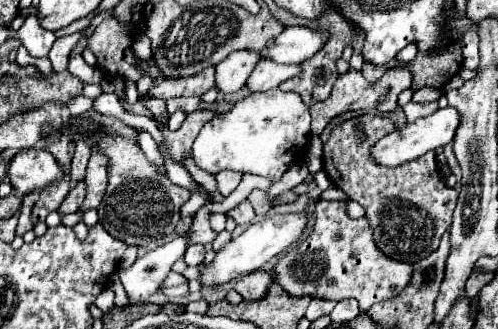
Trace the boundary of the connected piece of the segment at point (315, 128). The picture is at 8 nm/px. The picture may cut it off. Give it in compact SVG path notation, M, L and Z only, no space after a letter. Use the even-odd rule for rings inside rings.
M397 67L397 69L387 69L387 73L375 81L375 83L367 83L365 77L361 75L361 71L355 71L351 69L349 73L345 75L339 75L339 79L335 81L333 85L333 91L329 95L329 99L321 101L321 103L315 103L311 107L311 133L313 135L321 135L321 131L327 127L327 123L345 113L345 111L359 111L359 109L379 109L381 113L391 113L397 109L397 97L401 91L409 89L411 87L411 73L405 69L405 67Z

